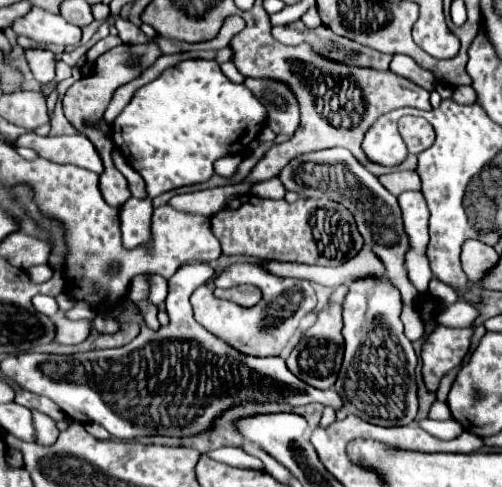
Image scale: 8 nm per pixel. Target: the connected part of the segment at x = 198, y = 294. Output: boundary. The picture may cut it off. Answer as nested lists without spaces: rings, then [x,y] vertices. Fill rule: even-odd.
[[[261,260],[235,262],[227,268],[223,268],[219,276],[215,277],[214,283],[219,288],[231,288],[237,284],[261,286],[263,298],[251,308],[237,306],[229,300],[219,300],[213,296],[213,292],[209,288],[197,288],[191,294],[191,306],[195,312],[195,320],[203,328],[207,328],[217,338],[225,340],[229,346],[233,346],[241,354],[249,354],[249,356],[257,356],[257,358],[279,356],[281,350],[291,340],[291,336],[295,334],[301,318],[305,314],[313,312],[313,308],[317,306],[317,296],[315,296],[311,282],[297,280],[297,278],[279,278],[279,276],[271,274],[269,270],[265,270]],[[265,322],[269,326],[265,326]]]

